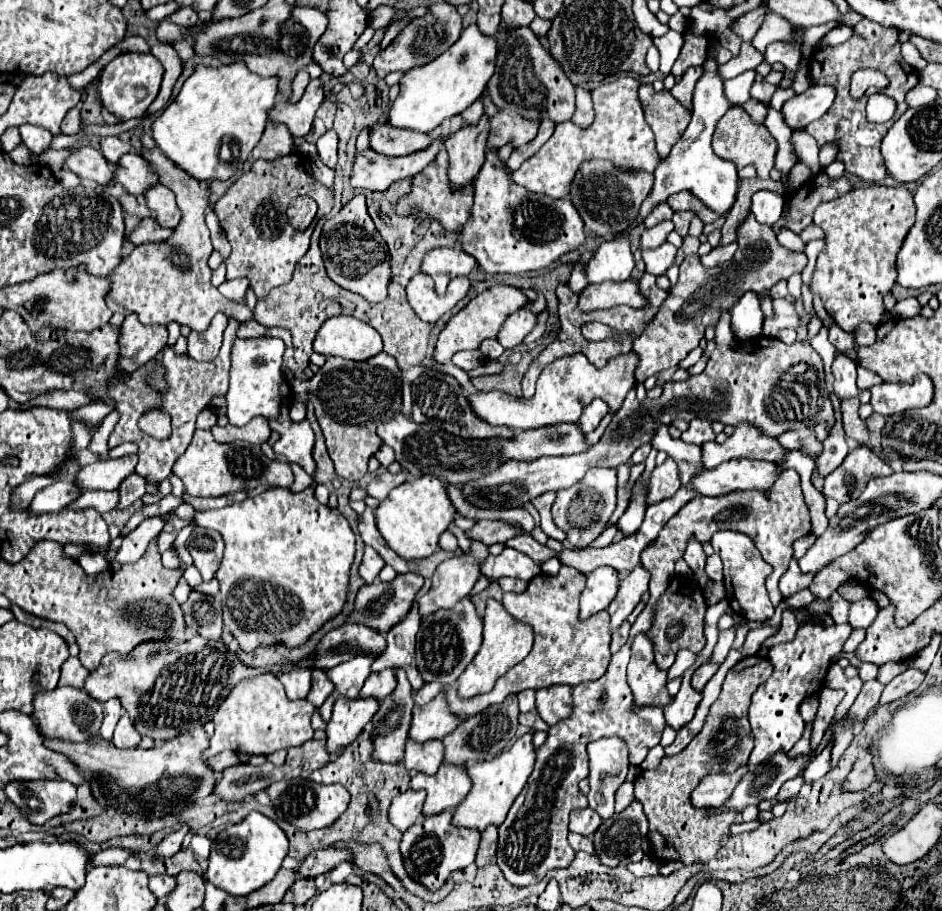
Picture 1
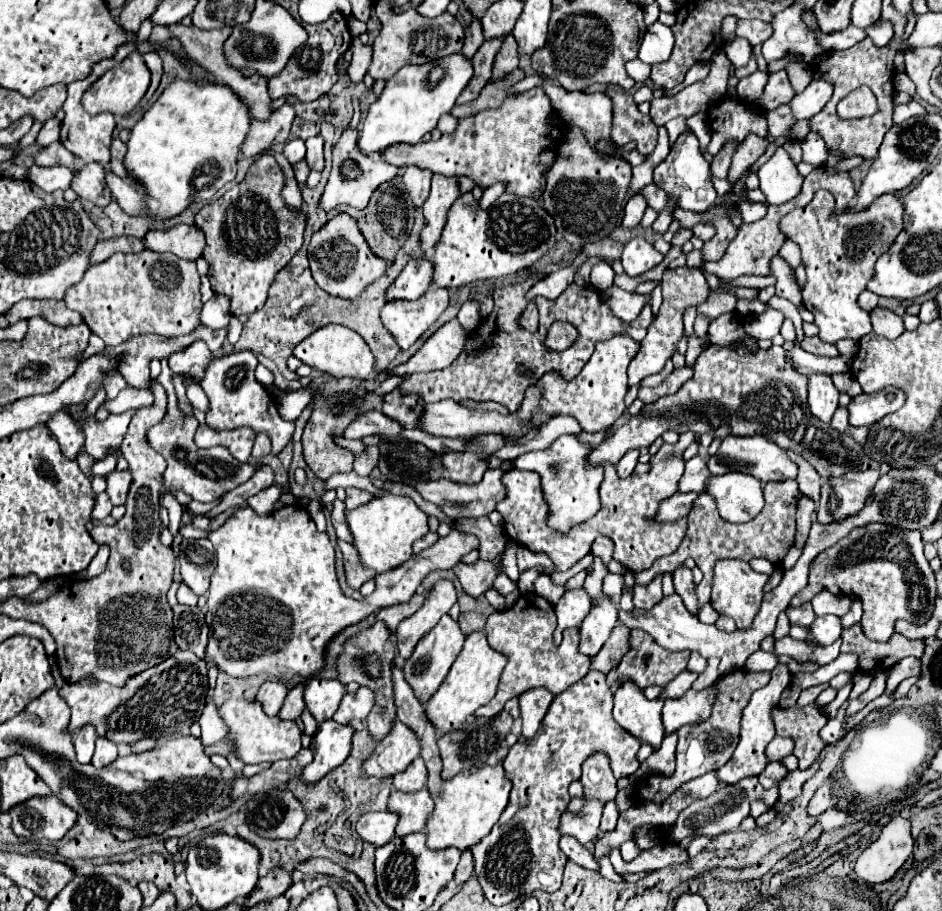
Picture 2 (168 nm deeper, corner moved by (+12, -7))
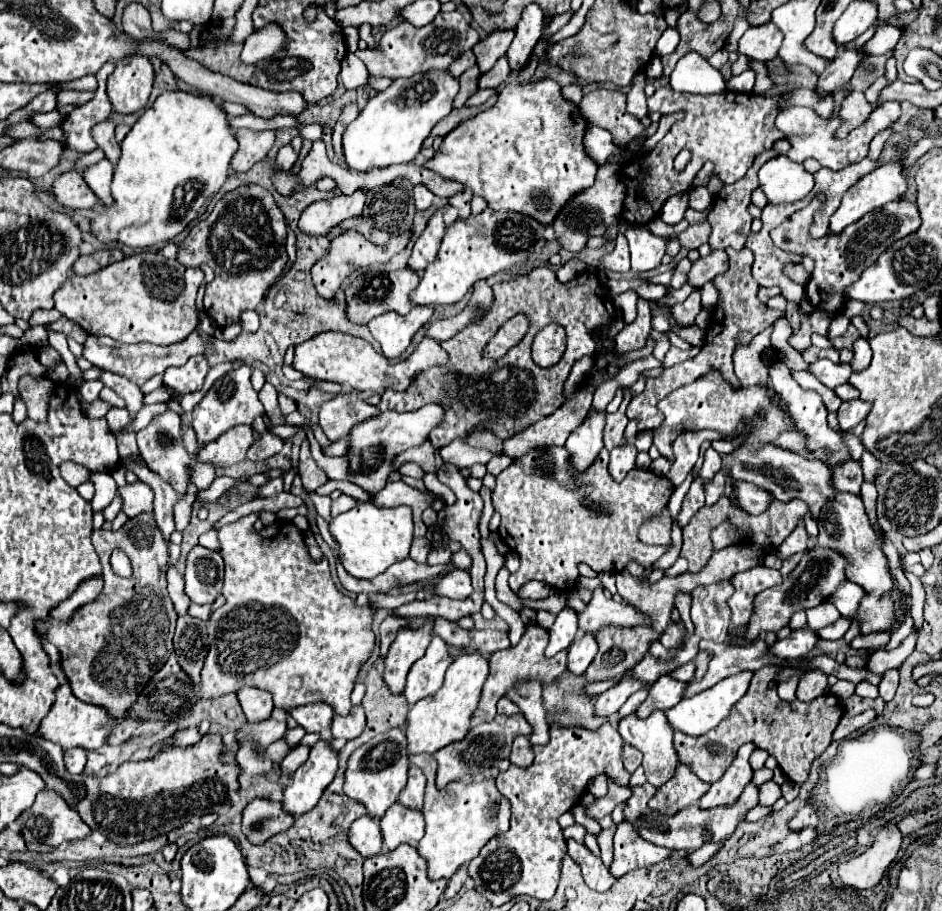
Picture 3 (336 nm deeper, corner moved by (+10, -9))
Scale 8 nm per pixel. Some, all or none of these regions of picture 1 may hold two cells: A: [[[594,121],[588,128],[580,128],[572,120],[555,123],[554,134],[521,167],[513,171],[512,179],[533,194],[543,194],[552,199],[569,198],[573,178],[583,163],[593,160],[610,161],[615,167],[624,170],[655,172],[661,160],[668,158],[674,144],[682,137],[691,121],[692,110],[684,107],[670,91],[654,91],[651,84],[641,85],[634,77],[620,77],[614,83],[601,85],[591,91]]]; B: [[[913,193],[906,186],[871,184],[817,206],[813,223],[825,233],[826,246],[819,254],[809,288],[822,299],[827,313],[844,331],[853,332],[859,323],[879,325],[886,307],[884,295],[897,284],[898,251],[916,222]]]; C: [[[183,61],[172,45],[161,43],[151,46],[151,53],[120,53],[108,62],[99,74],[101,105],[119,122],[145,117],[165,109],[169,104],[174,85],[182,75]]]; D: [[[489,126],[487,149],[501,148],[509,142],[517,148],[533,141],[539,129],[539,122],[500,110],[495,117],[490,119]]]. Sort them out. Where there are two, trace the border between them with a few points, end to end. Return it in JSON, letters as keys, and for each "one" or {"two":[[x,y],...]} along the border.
{"A":{"two":[[641,85],[638,88],[639,100],[645,120],[654,136],[655,151],[661,159]]},"B":"one","C":{"two":[[151,51],[163,68],[163,72],[159,90],[145,111],[146,115]]},"D":"one"}

